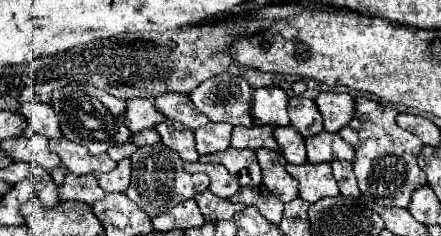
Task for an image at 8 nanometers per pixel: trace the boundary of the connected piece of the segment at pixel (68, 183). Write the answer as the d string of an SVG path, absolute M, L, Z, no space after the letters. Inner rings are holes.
M59 167L51 171L51 177L59 189L59 201L81 201L91 205L105 197L105 191L93 175L73 175L71 171Z

